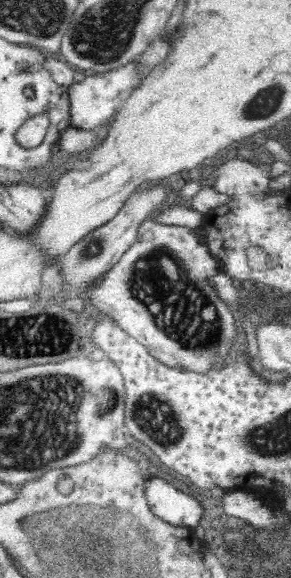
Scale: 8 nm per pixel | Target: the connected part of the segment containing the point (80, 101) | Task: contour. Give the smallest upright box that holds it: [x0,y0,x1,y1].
[67,61,142,130]

